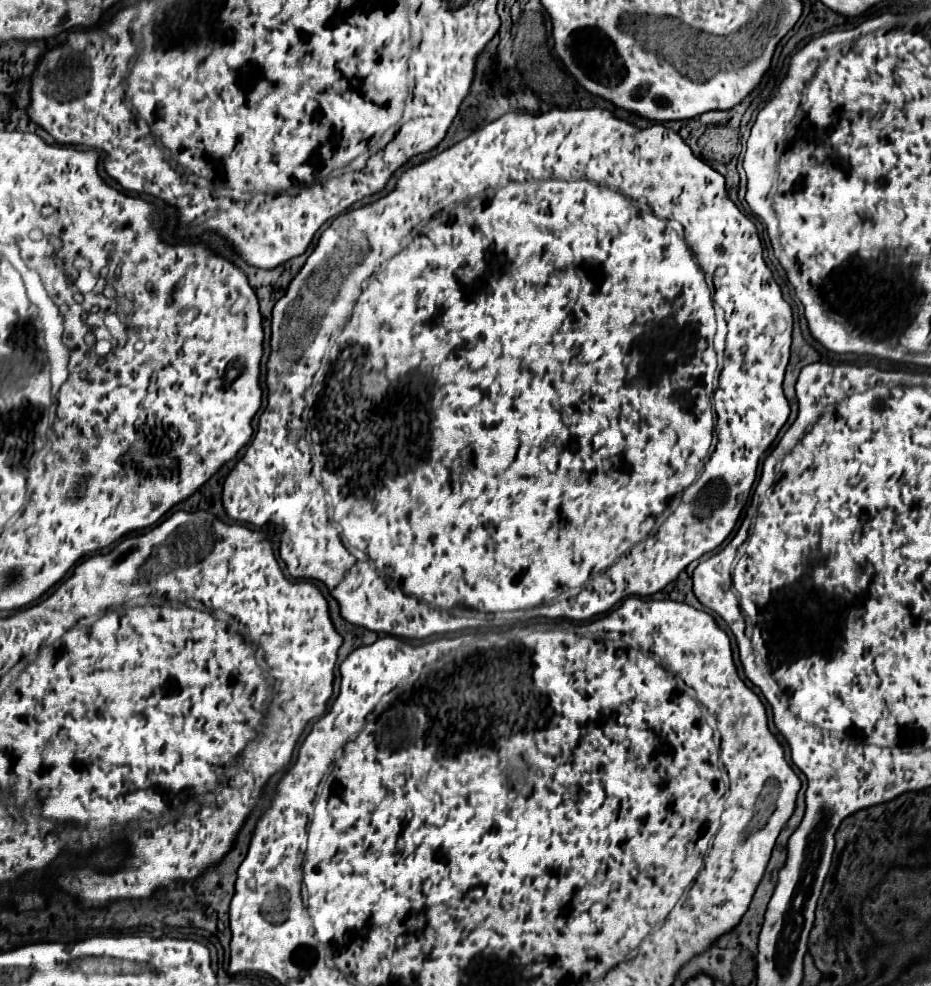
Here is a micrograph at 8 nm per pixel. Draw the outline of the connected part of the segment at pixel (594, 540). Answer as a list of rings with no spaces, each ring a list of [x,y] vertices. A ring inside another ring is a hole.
[[[553,108],[553,110],[549,110],[549,112],[543,112],[543,114],[505,114],[505,116],[501,116],[501,118],[499,118],[499,120],[495,120],[495,122],[491,122],[491,124],[487,124],[487,126],[485,126],[485,128],[481,128],[481,130],[477,130],[477,132],[473,132],[473,134],[471,134],[471,136],[469,136],[469,138],[465,138],[465,140],[461,140],[461,142],[457,142],[457,144],[453,144],[453,146],[449,146],[449,148],[447,148],[447,150],[443,150],[443,152],[439,152],[439,154],[437,154],[437,156],[431,156],[431,158],[427,158],[427,160],[423,160],[423,162],[421,162],[421,164],[417,164],[417,166],[411,166],[411,168],[407,168],[407,170],[405,170],[405,172],[403,172],[403,174],[401,174],[401,178],[399,178],[399,180],[397,180],[397,184],[395,184],[395,188],[393,188],[393,190],[391,190],[391,192],[389,192],[389,194],[385,194],[385,196],[383,196],[383,198],[379,198],[379,200],[375,200],[375,202],[371,202],[371,204],[365,204],[365,206],[361,206],[361,208],[357,208],[357,210],[353,210],[353,212],[349,212],[349,218],[347,218],[347,212],[345,212],[345,214],[341,214],[341,216],[337,216],[337,218],[335,218],[335,220],[333,220],[333,224],[331,224],[331,226],[329,226],[329,228],[327,228],[327,230],[325,230],[325,232],[323,232],[323,234],[321,234],[321,238],[319,238],[319,244],[317,244],[317,246],[315,246],[315,250],[313,250],[313,254],[311,254],[311,256],[309,256],[309,258],[307,258],[307,262],[305,262],[305,264],[303,264],[303,268],[301,268],[301,270],[299,270],[299,272],[297,272],[297,276],[295,276],[295,278],[293,278],[293,280],[291,280],[291,284],[289,284],[289,288],[287,288],[287,292],[285,292],[285,296],[283,296],[283,298],[281,298],[281,300],[279,300],[279,302],[277,302],[277,304],[275,304],[275,306],[274,306],[274,307],[273,307],[273,310],[272,310],[272,319],[271,319],[271,356],[269,356],[269,362],[267,362],[267,390],[269,390],[269,404],[267,404],[267,408],[265,408],[265,410],[263,410],[263,414],[261,414],[261,420],[259,420],[259,430],[257,430],[257,434],[255,434],[255,438],[253,438],[253,440],[251,440],[251,444],[249,444],[249,446],[247,446],[247,450],[245,450],[245,454],[243,454],[243,458],[241,458],[241,460],[239,460],[239,462],[237,462],[237,464],[235,464],[235,468],[233,468],[233,470],[231,470],[231,472],[229,472],[229,476],[227,476],[227,478],[225,478],[225,484],[223,484],[223,506],[225,506],[225,510],[227,510],[227,514],[229,514],[229,518],[233,518],[233,520],[237,520],[237,522],[247,522],[247,524],[253,524],[253,526],[263,526],[263,524],[281,524],[281,526],[285,526],[285,530],[283,530],[283,536],[281,536],[281,548],[279,548],[279,550],[281,550],[281,560],[283,560],[283,562],[285,562],[285,566],[287,566],[287,570],[289,570],[289,576],[291,576],[291,578],[295,578],[295,580],[321,580],[321,582],[323,582],[323,584],[325,584],[325,586],[327,586],[327,588],[329,588],[329,590],[331,590],[331,596],[335,596],[335,600],[337,600],[337,602],[339,602],[339,606],[341,606],[341,616],[343,616],[343,618],[345,618],[345,620],[347,620],[347,622],[351,622],[351,624],[355,624],[355,626],[363,626],[363,628],[367,628],[367,630],[373,630],[373,632],[385,632],[385,634],[391,634],[391,636],[395,636],[395,637],[399,637],[399,638],[402,638],[402,639],[415,639],[415,640],[423,640],[423,639],[425,639],[425,638],[428,638],[428,637],[431,637],[431,634],[447,634],[447,632],[455,632],[455,630],[461,630],[461,626],[455,626],[455,624],[457,624],[457,618],[455,618],[455,616],[449,616],[449,614],[447,614],[447,610],[451,610],[451,608],[453,608],[453,606],[465,606],[465,608],[473,608],[473,610],[479,610],[479,612],[489,612],[489,614],[493,614],[493,612],[505,612],[505,610],[509,610],[509,612],[513,612],[513,610],[527,610],[527,616],[531,616],[531,618],[535,618],[535,616],[545,616],[545,618],[569,618],[569,620],[589,620],[589,618],[593,618],[593,616],[597,616],[597,614],[603,614],[603,612],[607,612],[607,610],[611,610],[611,608],[613,608],[613,606],[615,606],[615,604],[617,604],[617,602],[619,602],[619,600],[621,600],[621,598],[625,598],[625,596],[631,596],[631,594],[639,594],[639,596],[651,596],[651,594],[655,594],[655,592],[659,592],[659,590],[663,590],[663,588],[665,588],[665,586],[667,586],[667,584],[669,584],[669,582],[673,582],[673,580],[675,580],[675,578],[677,578],[677,576],[679,576],[679,572],[681,572],[681,570],[685,570],[685,568],[687,568],[687,564],[691,564],[691,562],[693,562],[693,560],[697,560],[697,558],[701,558],[701,556],[703,556],[703,554],[707,554],[707,552],[711,552],[711,550],[715,550],[715,548],[717,548],[717,546],[721,546],[721,544],[723,544],[723,540],[725,540],[725,538],[727,538],[727,536],[729,536],[729,534],[731,534],[731,530],[733,530],[733,528],[735,528],[735,522],[737,522],[737,518],[739,518],[739,514],[741,514],[741,510],[743,510],[743,506],[745,506],[745,504],[747,504],[747,498],[749,498],[749,492],[751,492],[751,486],[753,486],[753,482],[755,482],[755,476],[757,476],[757,468],[758,468],[758,466],[759,466],[759,464],[760,464],[760,460],[761,460],[761,456],[763,456],[763,452],[765,452],[765,450],[767,450],[767,448],[769,448],[769,446],[771,446],[771,442],[773,442],[773,440],[775,440],[775,438],[777,438],[777,434],[779,434],[779,430],[781,430],[781,428],[783,428],[783,424],[785,424],[785,422],[787,422],[787,418],[789,418],[789,402],[787,402],[787,398],[785,398],[785,394],[783,394],[783,374],[785,374],[785,368],[787,368],[787,364],[789,364],[789,348],[791,348],[791,332],[793,332],[793,312],[791,312],[791,306],[789,306],[789,304],[787,304],[787,302],[785,302],[785,300],[783,300],[783,294],[781,294],[781,288],[779,288],[779,284],[777,284],[777,282],[775,282],[775,280],[773,280],[773,274],[771,274],[771,270],[769,270],[769,268],[767,268],[767,264],[765,264],[765,262],[763,262],[763,246],[761,246],[761,240],[759,240],[759,234],[757,234],[757,228],[755,228],[755,224],[753,224],[753,222],[751,222],[751,220],[749,220],[749,218],[747,218],[747,216],[745,216],[745,214],[743,214],[743,212],[741,212],[741,210],[739,210],[739,208],[737,208],[737,206],[735,206],[735,204],[733,204],[733,202],[731,202],[731,198],[729,198],[729,194],[727,194],[727,188],[725,188],[725,178],[723,178],[723,176],[721,176],[721,174],[719,174],[719,172],[715,172],[715,170],[713,170],[713,168],[711,168],[711,166],[709,166],[709,164],[705,164],[705,162],[703,162],[703,160],[699,160],[699,158],[697,158],[697,156],[695,156],[695,154],[693,154],[693,152],[691,152],[691,148],[689,148],[689,146],[687,146],[687,144],[685,144],[685,142],[683,142],[683,140],[681,140],[681,136],[679,136],[679,134],[677,134],[677,132],[673,132],[673,130],[671,130],[671,128],[665,128],[665,126],[661,126],[661,124],[653,124],[653,126],[649,126],[649,128],[637,128],[637,126],[635,126],[635,124],[631,124],[631,122],[627,122],[627,120],[621,120],[621,118],[617,118],[617,116],[613,116],[613,112],[609,112],[609,110],[603,110],[603,108],[587,108],[587,110],[583,110],[583,108],[579,108],[579,110],[559,110],[559,108]],[[671,225],[679,225],[679,226],[681,226],[681,230],[675,230],[675,228],[673,228],[673,226],[671,226]],[[703,272],[705,272],[705,274],[707,274],[707,276],[709,276],[709,278],[711,278],[711,280],[713,280],[713,288],[715,288],[715,302],[717,302],[717,304],[719,304],[719,306],[721,306],[721,308],[723,308],[723,310],[725,310],[725,316],[724,316],[724,311],[723,311],[723,310],[722,310],[722,309],[721,309],[721,308],[716,308],[716,309],[715,309],[715,310],[713,310],[713,302],[711,302],[711,292],[709,292],[709,288],[707,288],[707,282],[705,282],[705,276],[703,276]],[[651,324],[659,324],[659,326],[655,326],[655,328],[653,328],[653,332],[651,332],[651,336],[655,336],[655,342],[657,342],[657,346],[659,346],[659,390],[657,390],[657,392],[653,392],[653,404],[649,404],[649,406],[647,406],[647,384],[655,384],[655,342],[651,342],[651,340],[649,340],[649,338],[651,338],[651,336],[647,336],[647,332],[649,332],[649,328],[651,328]],[[717,370],[718,370],[718,377],[719,377],[719,388],[717,388],[717,390],[715,390],[715,405],[714,405],[714,401],[713,401],[713,395],[712,395],[712,397],[711,397],[711,392],[713,392],[713,384],[715,384],[715,374],[717,374]],[[381,378],[383,378],[383,380],[385,380],[385,378],[387,378],[387,380],[389,380],[389,382],[391,382],[391,384],[393,384],[393,392],[391,392],[391,398],[387,398],[387,400],[385,400],[385,398],[381,398],[381,394],[379,394],[379,398],[369,398],[369,402],[365,402],[365,406],[363,406],[363,380],[375,380],[375,386],[379,386],[379,384],[381,384]],[[305,390],[307,390],[307,392],[311,392],[311,396],[309,396],[309,398],[307,398],[307,408],[305,408],[305,398],[303,398],[303,394],[305,394]],[[663,398],[671,398],[671,402],[667,402],[667,404],[663,404]],[[289,430],[299,430],[299,440],[297,440],[297,442],[291,442],[291,440],[289,440]],[[649,430],[651,430],[651,432],[655,432],[655,436],[651,436],[651,438],[649,438],[649,440],[647,440],[647,432],[649,432]],[[715,435],[716,435],[716,436],[717,436],[717,446],[715,446],[715,452],[710,452],[710,450],[709,450],[709,446],[711,446],[711,445],[712,445],[712,441],[711,441],[711,438],[712,438],[712,440],[713,440],[713,436],[715,436]],[[325,436],[327,436],[327,450],[329,450],[329,448],[333,448],[333,458],[335,458],[335,464],[329,464],[329,466],[327,466],[327,470],[329,470],[329,472],[327,472],[327,487],[326,487],[326,485],[323,485],[323,482],[319,482],[319,480],[317,480],[317,478],[315,478],[315,474],[313,474],[313,460],[315,460],[315,464],[321,464],[321,462],[319,462],[319,460],[321,460],[321,450],[323,450],[323,452],[325,452],[325,446],[323,446],[323,442],[325,442]],[[681,492],[683,492],[683,496],[681,496],[681,500],[679,500],[679,506],[677,506],[677,508],[675,508],[675,510],[673,510],[673,512],[671,512],[671,514],[669,514],[669,516],[667,516],[667,518],[665,518],[665,522],[663,522],[663,524],[661,524],[661,526],[659,526],[659,528],[657,528],[657,524],[659,524],[659,518],[661,518],[661,516],[663,516],[663,512],[667,512],[667,506],[669,506],[669,502],[673,502],[673,500],[675,500],[675,498],[677,498],[677,496],[679,496],[679,494],[681,494]],[[585,584],[587,584],[587,592],[567,592],[567,590],[571,590],[571,588],[581,588],[581,586],[585,586]]]

